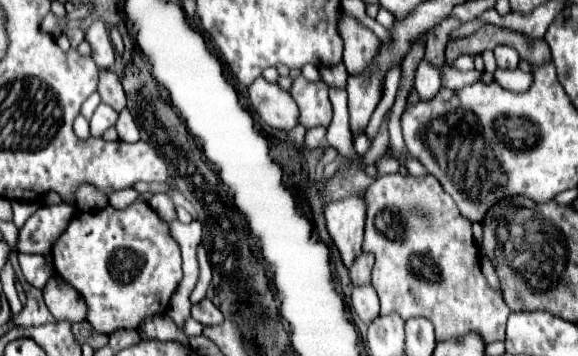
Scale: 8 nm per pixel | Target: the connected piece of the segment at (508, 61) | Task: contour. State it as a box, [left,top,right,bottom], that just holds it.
[494,46,520,70]

